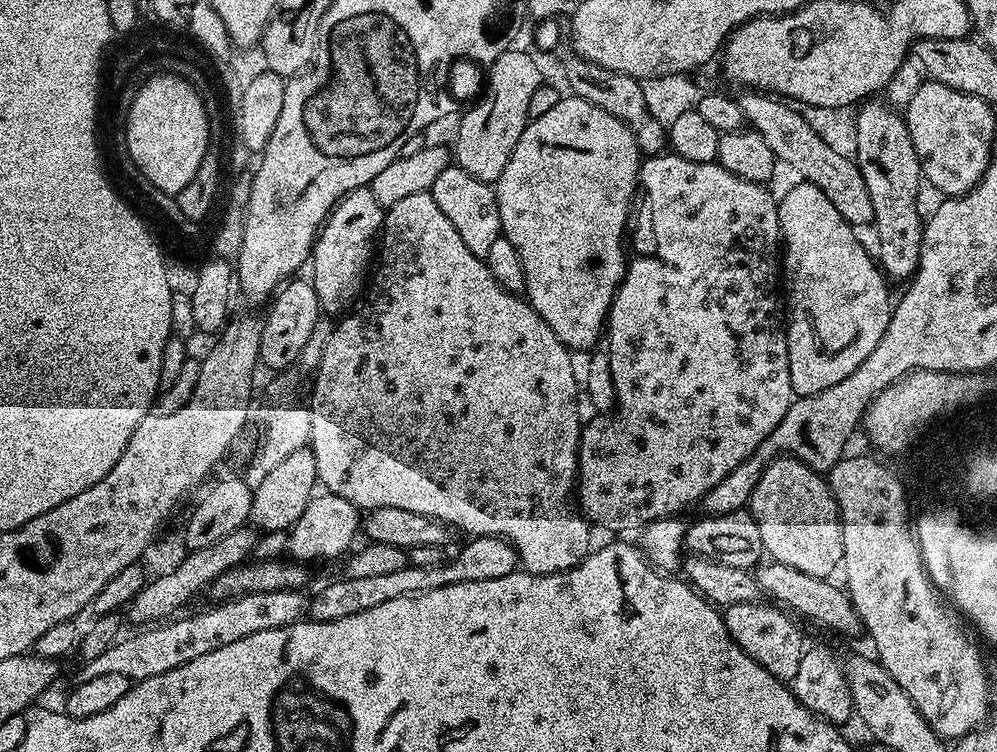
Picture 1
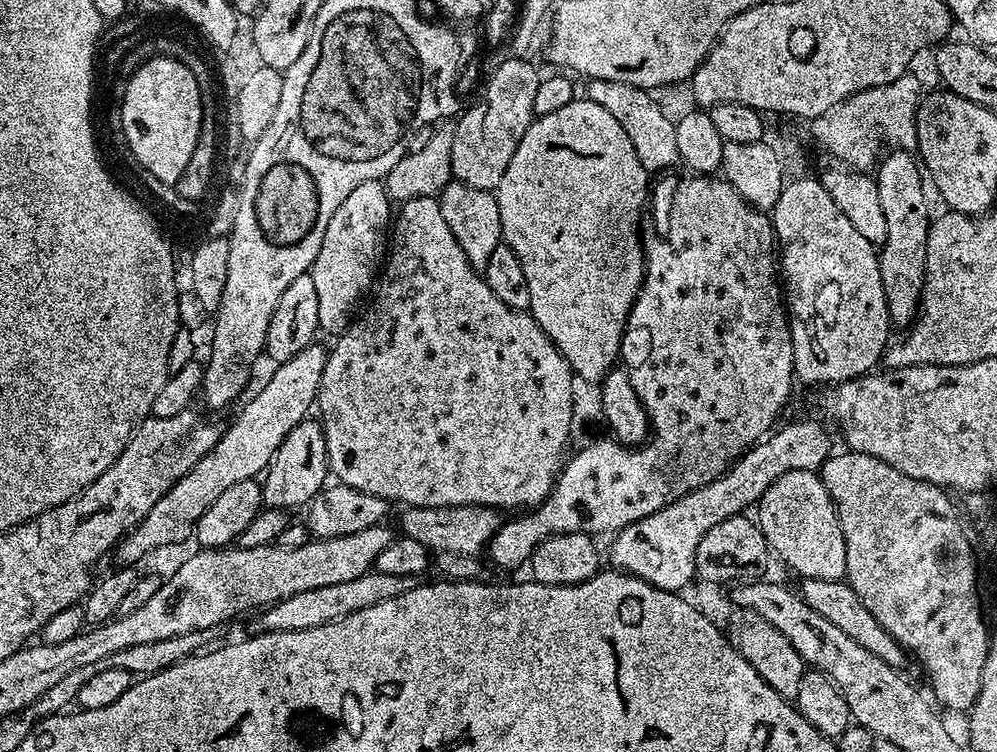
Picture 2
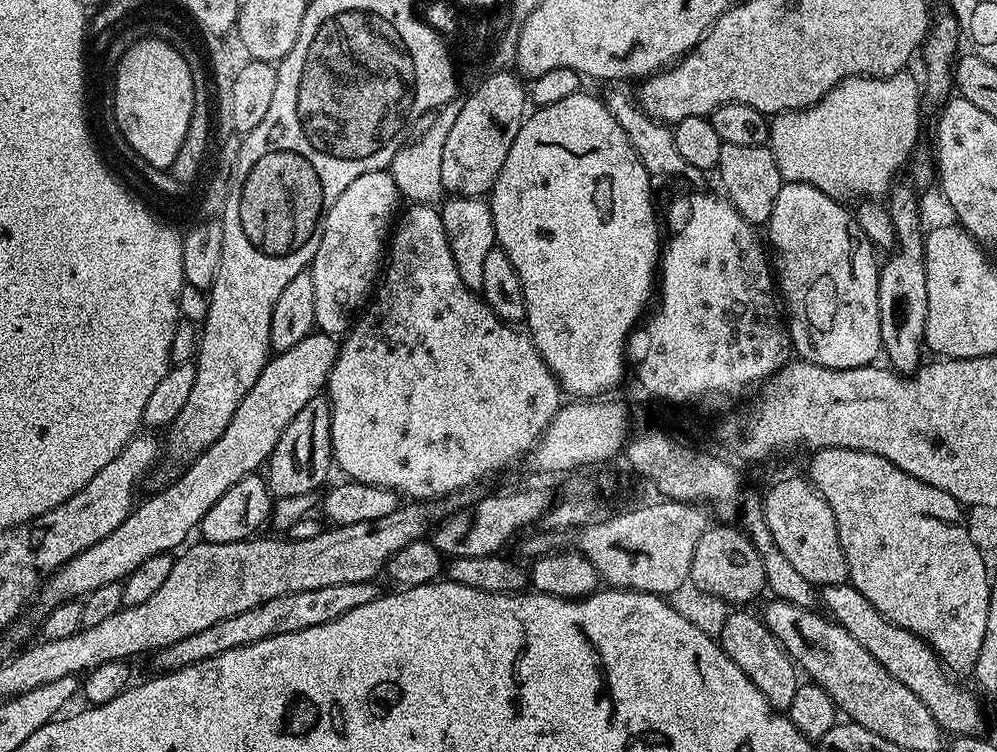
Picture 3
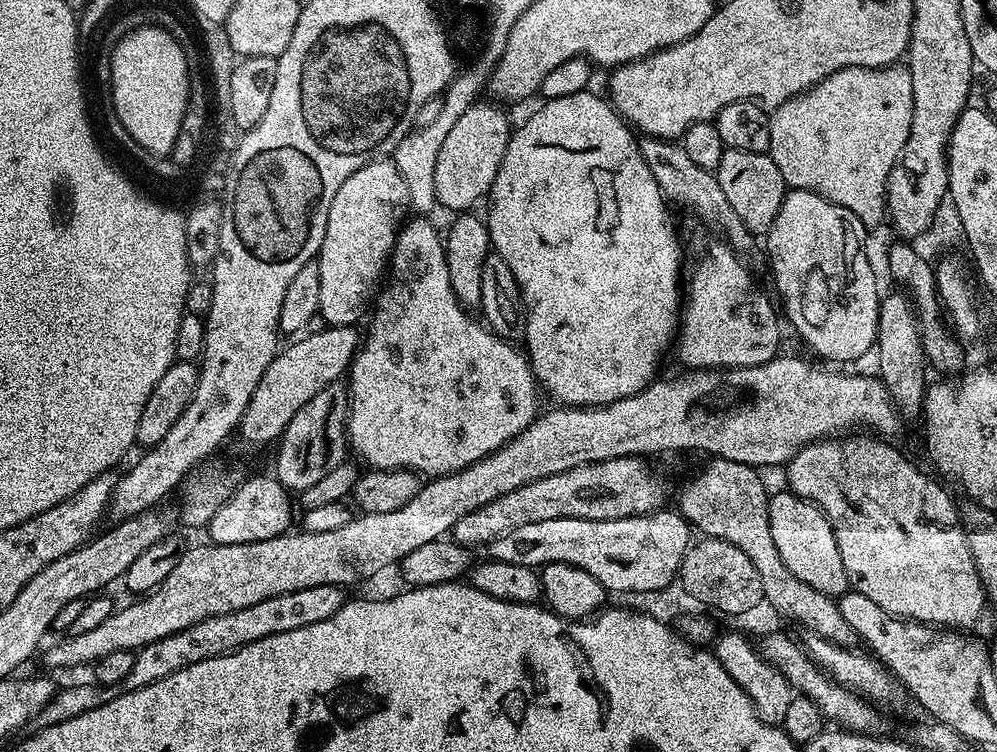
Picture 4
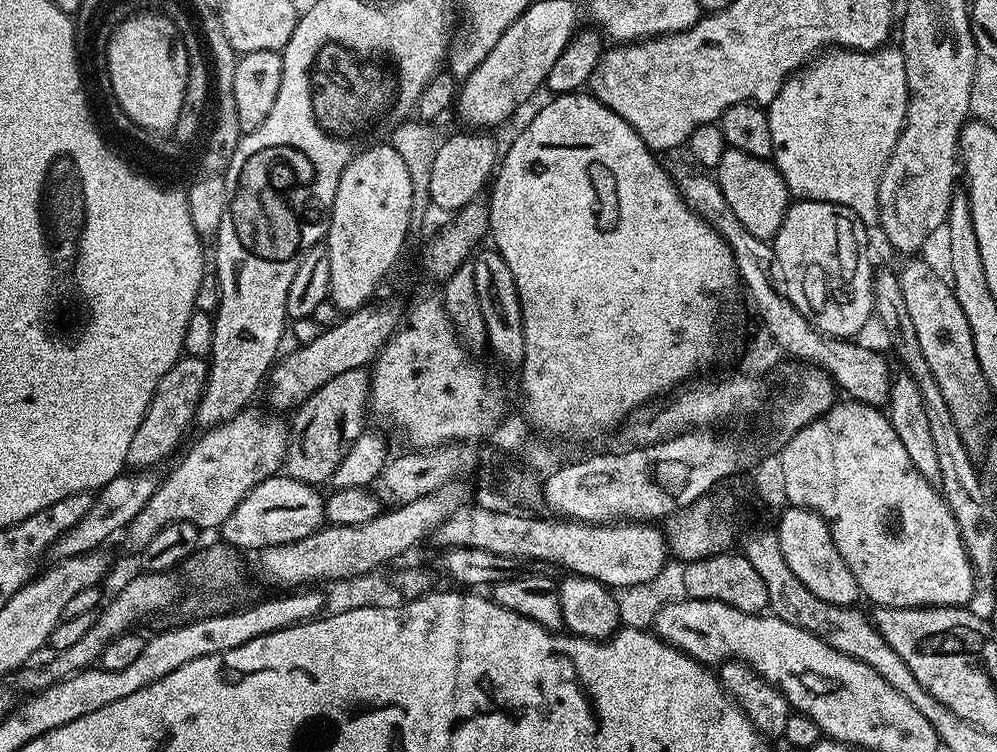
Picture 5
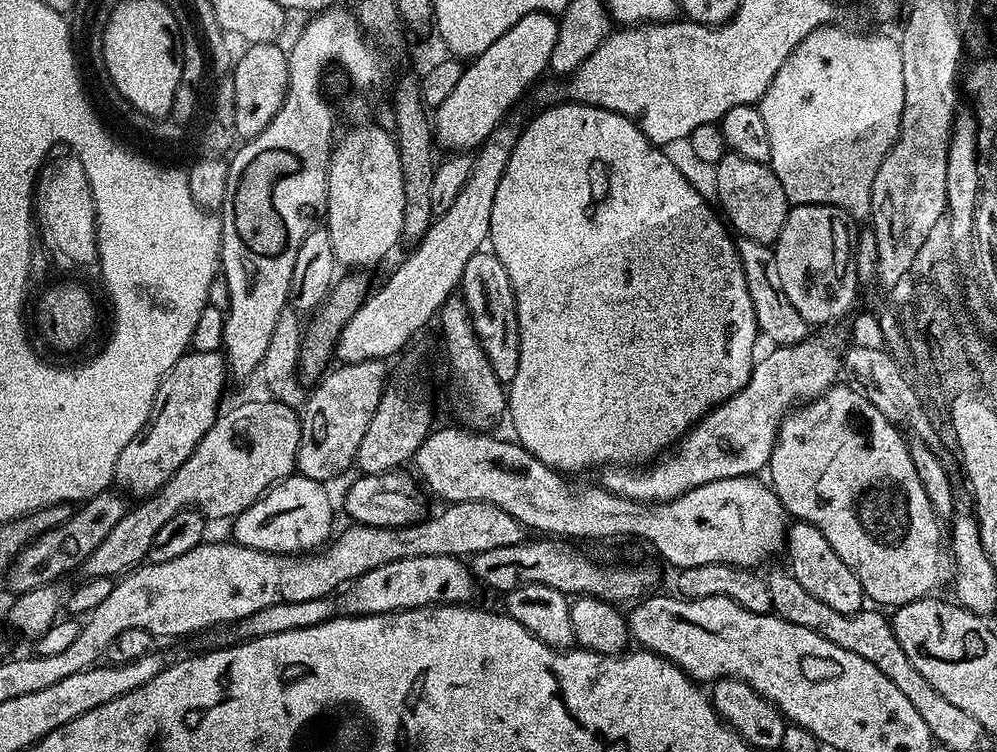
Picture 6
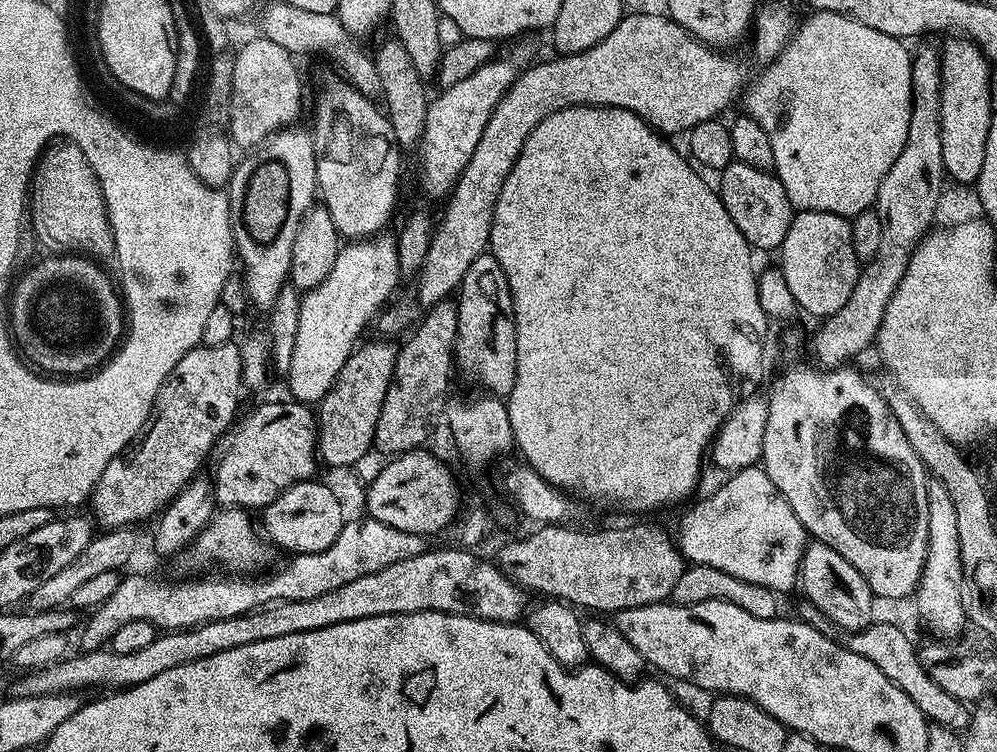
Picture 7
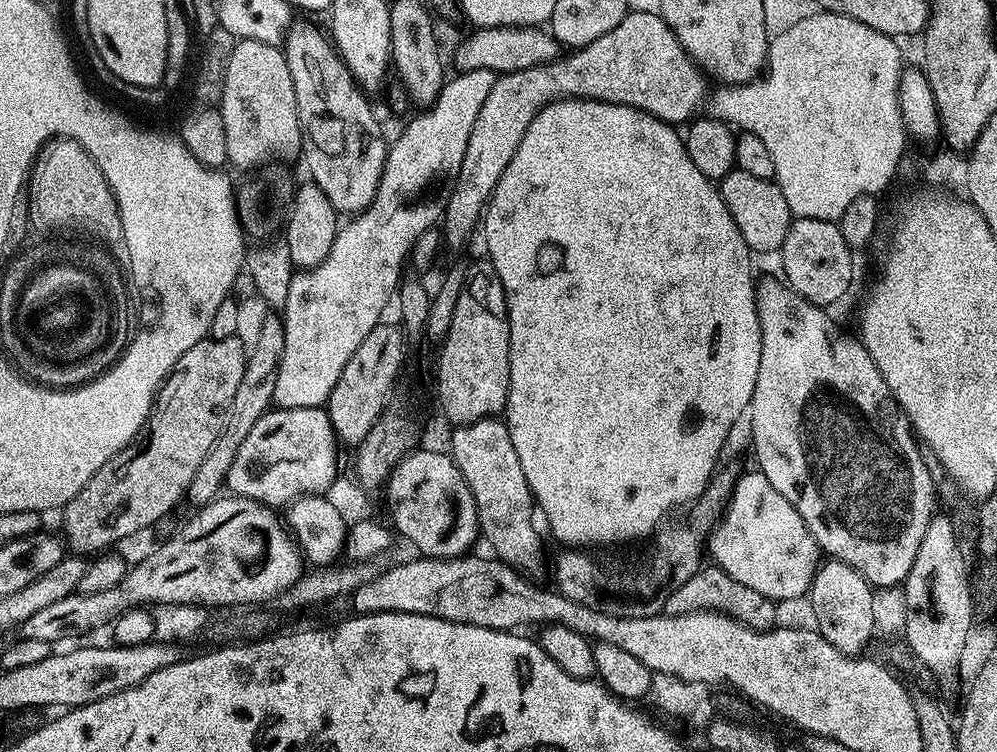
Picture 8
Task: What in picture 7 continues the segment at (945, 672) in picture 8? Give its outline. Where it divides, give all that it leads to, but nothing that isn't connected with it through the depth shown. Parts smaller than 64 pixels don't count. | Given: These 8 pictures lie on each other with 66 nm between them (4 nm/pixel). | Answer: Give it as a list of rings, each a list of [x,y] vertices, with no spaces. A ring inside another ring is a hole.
[[[929,479],[926,486],[926,510],[928,511],[928,549],[926,562],[920,575],[920,586],[914,593],[916,612],[924,619],[936,638],[956,636],[966,628],[962,608],[962,558],[958,550],[958,517],[950,490],[942,482]]]

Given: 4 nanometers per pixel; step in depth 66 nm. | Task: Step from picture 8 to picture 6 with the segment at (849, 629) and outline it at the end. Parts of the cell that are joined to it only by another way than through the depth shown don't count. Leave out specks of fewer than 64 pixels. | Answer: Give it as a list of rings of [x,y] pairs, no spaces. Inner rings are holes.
[[[796,522],[789,527],[786,541],[787,567],[794,578],[802,584],[803,589],[815,596],[819,602],[844,615],[857,613],[865,607],[866,597],[858,578],[854,578],[854,570],[834,554],[830,542],[822,538],[822,530],[815,528],[813,524]]]

